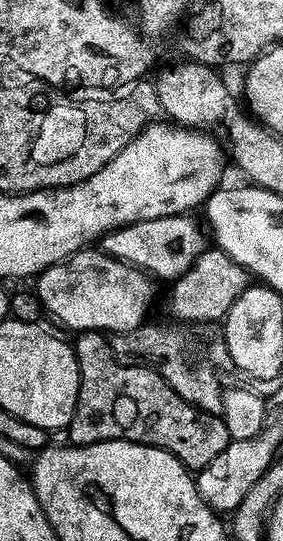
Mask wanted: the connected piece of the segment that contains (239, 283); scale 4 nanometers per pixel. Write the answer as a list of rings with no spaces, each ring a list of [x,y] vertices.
[[[212,246],[201,252],[193,262],[171,285],[172,308],[184,322],[200,322],[196,320],[223,321],[228,315],[230,306],[249,287],[250,273],[238,261]]]

